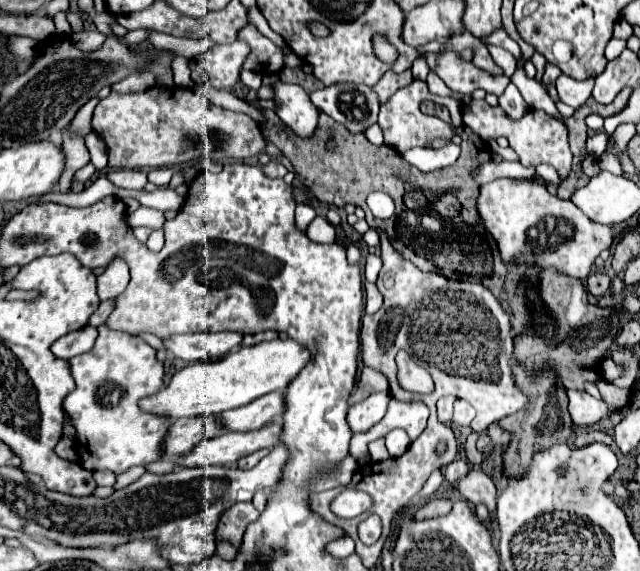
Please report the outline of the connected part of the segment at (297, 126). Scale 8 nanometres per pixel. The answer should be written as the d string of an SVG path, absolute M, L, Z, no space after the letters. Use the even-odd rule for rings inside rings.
M276 83L274 89L276 89L274 101L278 103L276 115L300 139L314 137L320 111L312 105L308 93L300 85L288 85L288 83Z

